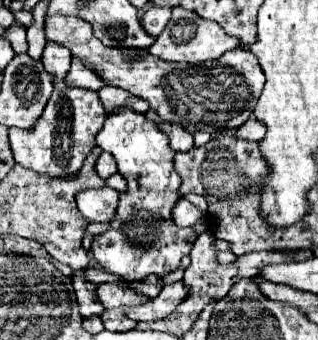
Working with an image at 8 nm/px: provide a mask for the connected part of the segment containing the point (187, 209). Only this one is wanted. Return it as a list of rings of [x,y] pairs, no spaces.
[[[179,199],[177,207],[173,209],[173,221],[177,227],[191,227],[201,219],[201,211],[197,207],[193,207],[187,199]]]

